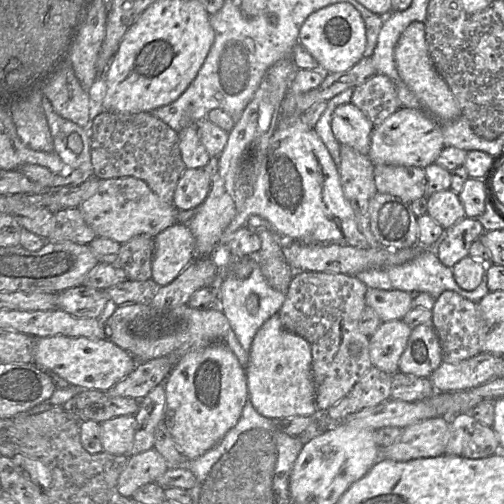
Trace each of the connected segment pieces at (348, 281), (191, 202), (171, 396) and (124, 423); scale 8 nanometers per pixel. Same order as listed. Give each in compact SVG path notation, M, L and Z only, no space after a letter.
M316 271L296 272L291 280L279 317L286 331L305 338L312 352L312 372L315 384L315 402L318 413L326 411L345 397L354 385L373 367L370 358L369 337L359 328L359 320L367 308L367 287L354 275Z
M186 168L178 180L172 204L177 210L196 209L210 189L211 181L202 168Z
M220 342L184 355L164 386L166 405L162 422L187 462L213 448L238 423L249 398L246 369Z
M123 415L101 423L101 442L105 452L127 455L136 430L135 415Z

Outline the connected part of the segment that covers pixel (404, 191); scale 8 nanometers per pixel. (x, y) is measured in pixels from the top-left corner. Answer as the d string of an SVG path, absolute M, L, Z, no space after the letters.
M375 165L374 181L378 193L390 194L408 203L426 196L424 168Z

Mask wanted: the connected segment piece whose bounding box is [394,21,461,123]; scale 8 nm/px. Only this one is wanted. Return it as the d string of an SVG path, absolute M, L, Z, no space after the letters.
M414 21L402 32L394 50L395 62L401 79L422 103L422 109L439 123L461 117L458 103L445 80L436 71L425 39L425 25Z

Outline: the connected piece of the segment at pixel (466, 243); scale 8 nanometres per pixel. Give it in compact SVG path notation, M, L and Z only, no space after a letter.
M464 217L452 227L445 230L443 237L435 247L427 249L434 249L441 263L447 267L453 268L456 263L469 255L471 245L479 239L484 232L484 227L478 219Z

